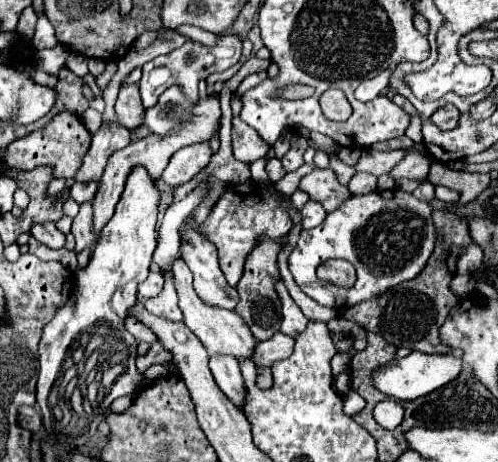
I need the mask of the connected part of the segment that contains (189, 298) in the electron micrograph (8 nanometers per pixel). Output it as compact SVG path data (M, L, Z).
M175 259L173 273L175 273L175 289L179 295L179 307L183 313L183 323L199 337L199 341L205 345L207 353L211 357L213 355L233 355L235 359L253 359L257 339L249 331L247 323L233 311L227 311L227 309L223 311L223 309L205 305L193 289L193 275L191 275L189 267L185 267L185 261Z

